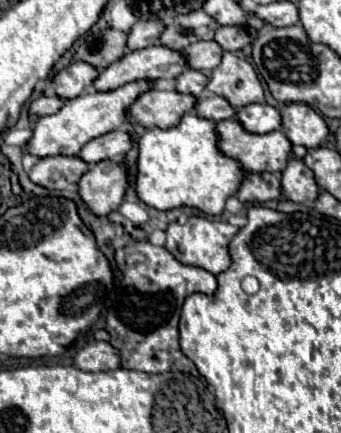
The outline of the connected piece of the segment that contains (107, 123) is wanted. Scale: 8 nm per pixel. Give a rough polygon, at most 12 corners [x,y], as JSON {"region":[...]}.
{"region":[[154,86],[116,90],[66,100],[34,126],[28,152],[76,156],[116,130],[126,110]]}

